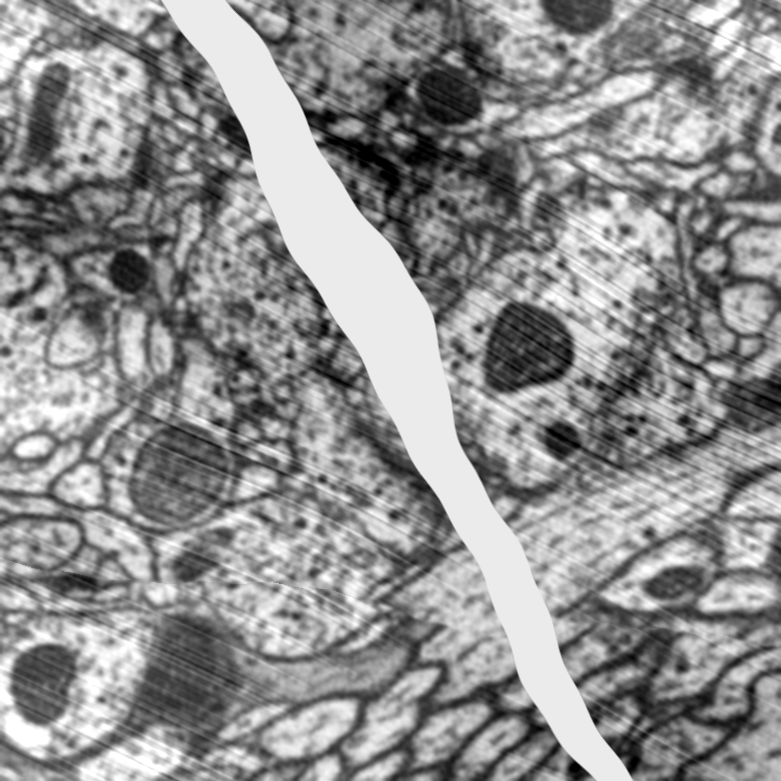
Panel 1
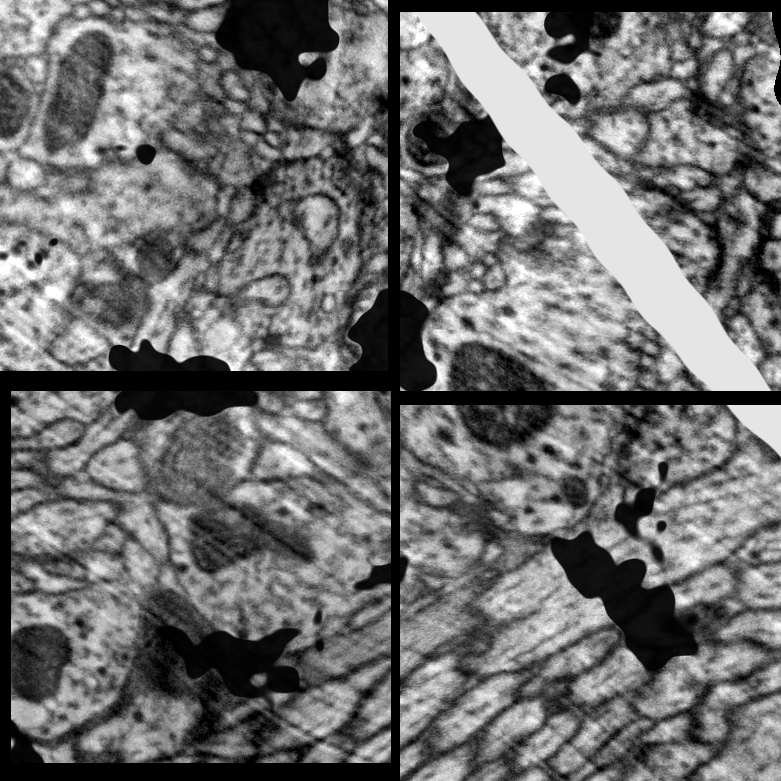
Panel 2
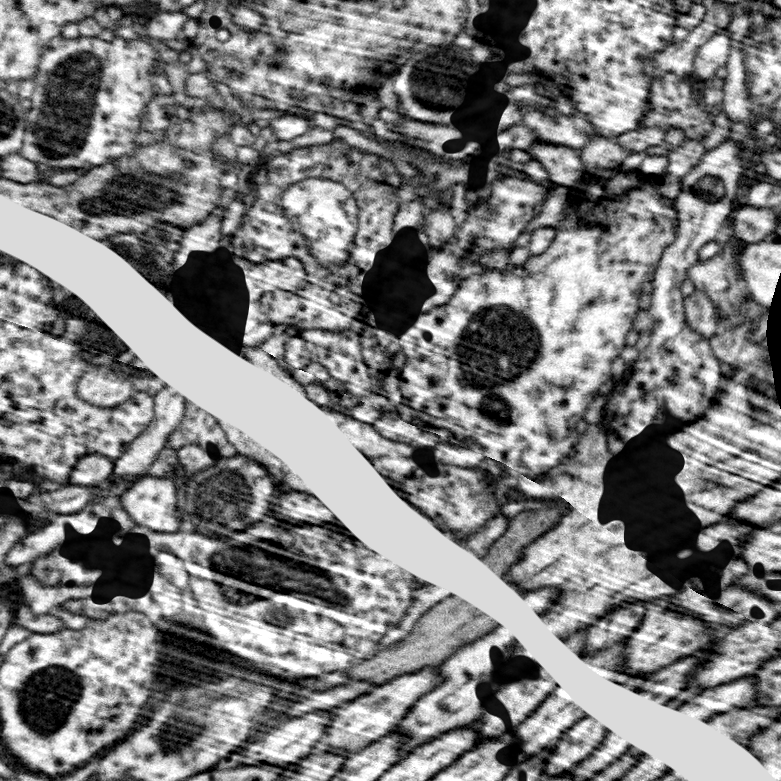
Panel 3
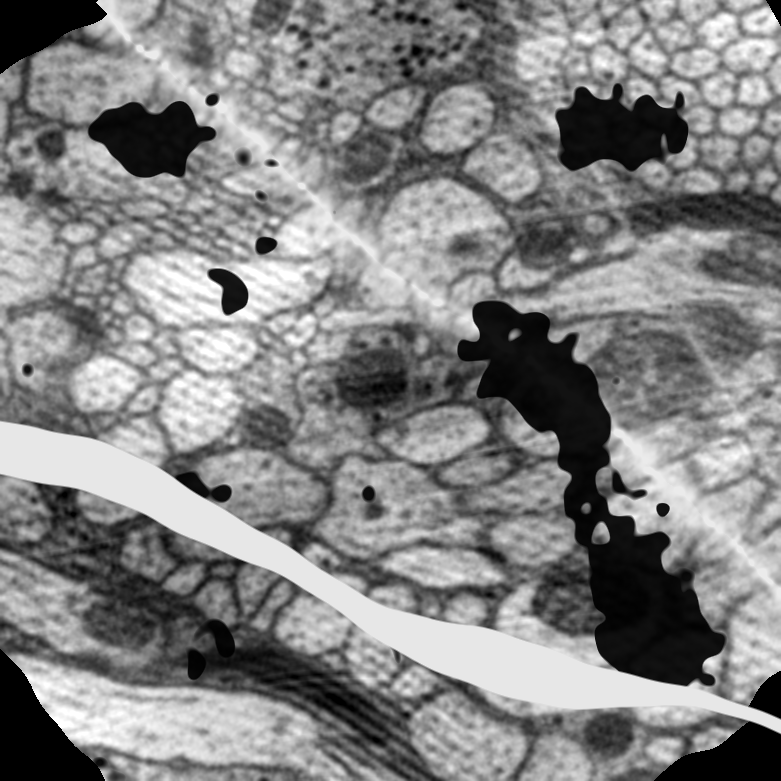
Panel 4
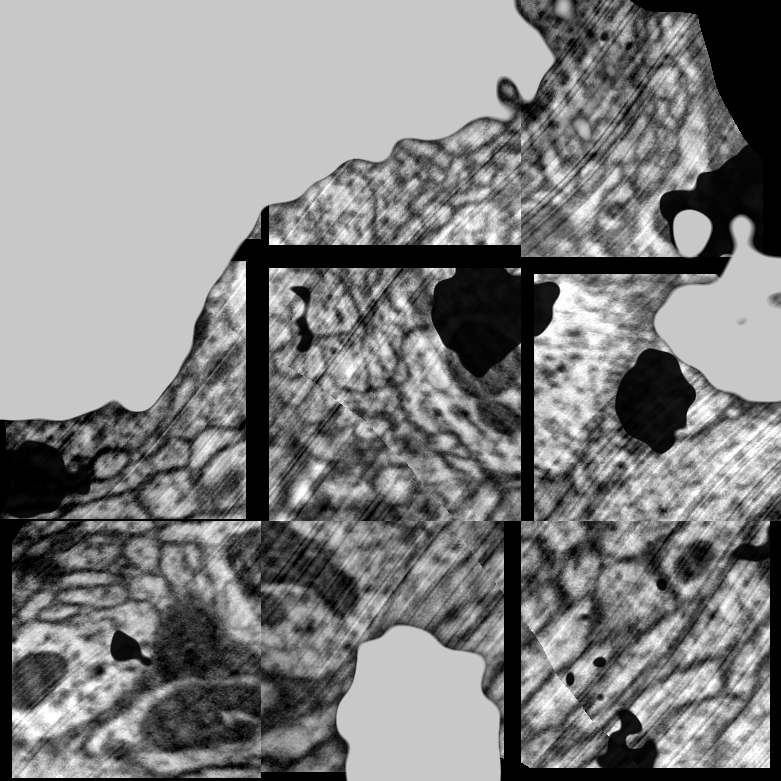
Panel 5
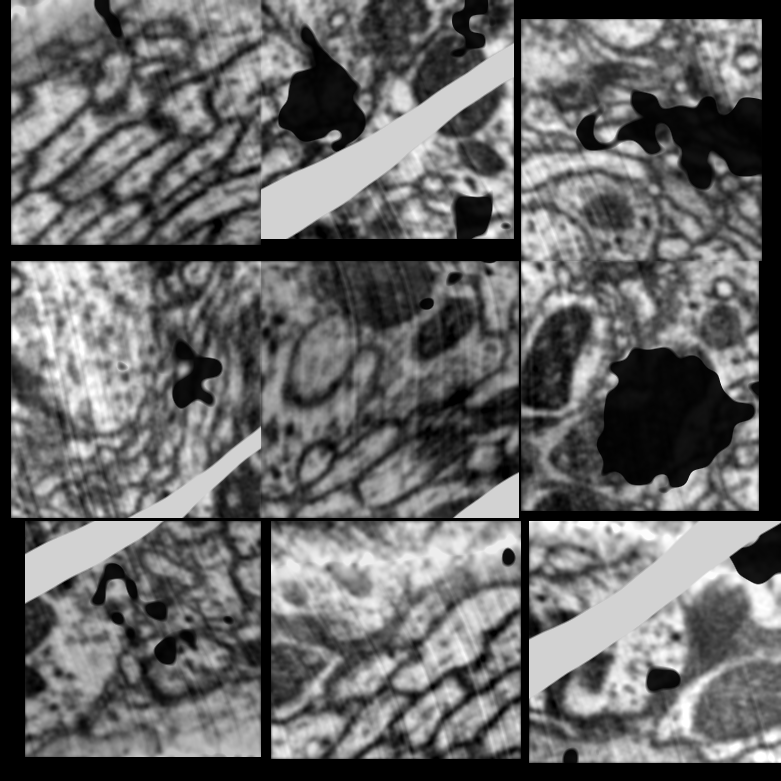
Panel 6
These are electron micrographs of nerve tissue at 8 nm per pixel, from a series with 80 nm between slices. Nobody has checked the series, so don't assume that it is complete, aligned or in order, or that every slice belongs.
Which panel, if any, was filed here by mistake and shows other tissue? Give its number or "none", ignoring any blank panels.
4

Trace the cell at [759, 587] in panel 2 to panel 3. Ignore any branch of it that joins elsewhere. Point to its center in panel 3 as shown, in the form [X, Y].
[770, 551]

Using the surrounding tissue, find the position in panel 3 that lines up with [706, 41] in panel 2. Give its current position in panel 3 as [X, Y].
[704, 6]

